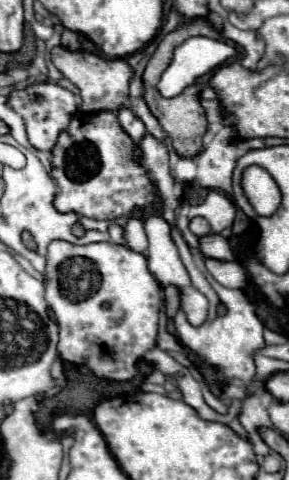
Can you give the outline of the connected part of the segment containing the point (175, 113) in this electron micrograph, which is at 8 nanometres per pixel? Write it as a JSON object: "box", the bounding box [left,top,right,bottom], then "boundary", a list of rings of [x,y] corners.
{"box":[143,19,221,157],"boundary":[[[197,19],[197,21],[193,21],[193,23],[185,23],[185,25],[181,25],[179,29],[175,29],[173,33],[169,33],[169,35],[163,37],[163,41],[159,43],[155,55],[151,57],[151,61],[147,63],[147,69],[145,69],[145,73],[143,73],[145,101],[147,101],[149,109],[151,109],[151,113],[159,119],[163,131],[171,137],[175,151],[177,151],[179,155],[183,155],[183,157],[193,157],[193,155],[197,155],[197,153],[201,151],[201,145],[203,145],[201,139],[203,139],[203,135],[205,135],[205,131],[207,131],[205,109],[201,107],[199,91],[185,91],[185,93],[181,93],[181,95],[177,95],[177,97],[173,97],[173,99],[165,99],[165,97],[161,97],[161,93],[157,91],[157,79],[161,79],[161,73],[163,73],[165,67],[171,63],[175,47],[181,45],[185,39],[195,37],[195,35],[213,37],[213,39],[219,39],[219,37],[221,37],[219,31],[215,31],[213,25],[211,25],[209,21],[205,21],[205,19]]]}

